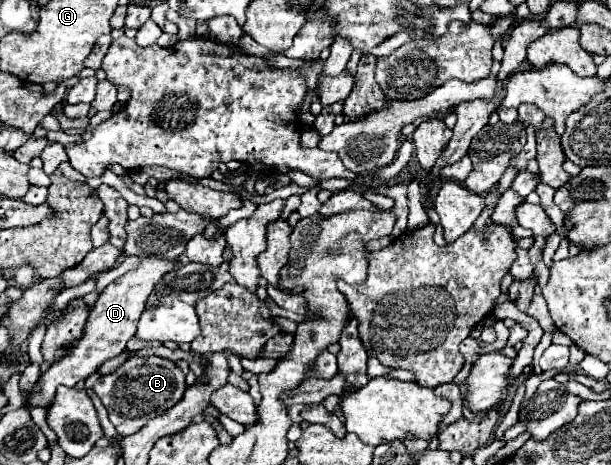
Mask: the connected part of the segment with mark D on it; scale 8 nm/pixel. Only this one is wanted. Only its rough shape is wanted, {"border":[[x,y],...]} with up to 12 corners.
{"border":[[144,258],[108,284],[76,338],[34,382],[24,408],[50,406],[136,334],[158,280],[174,266]]}

